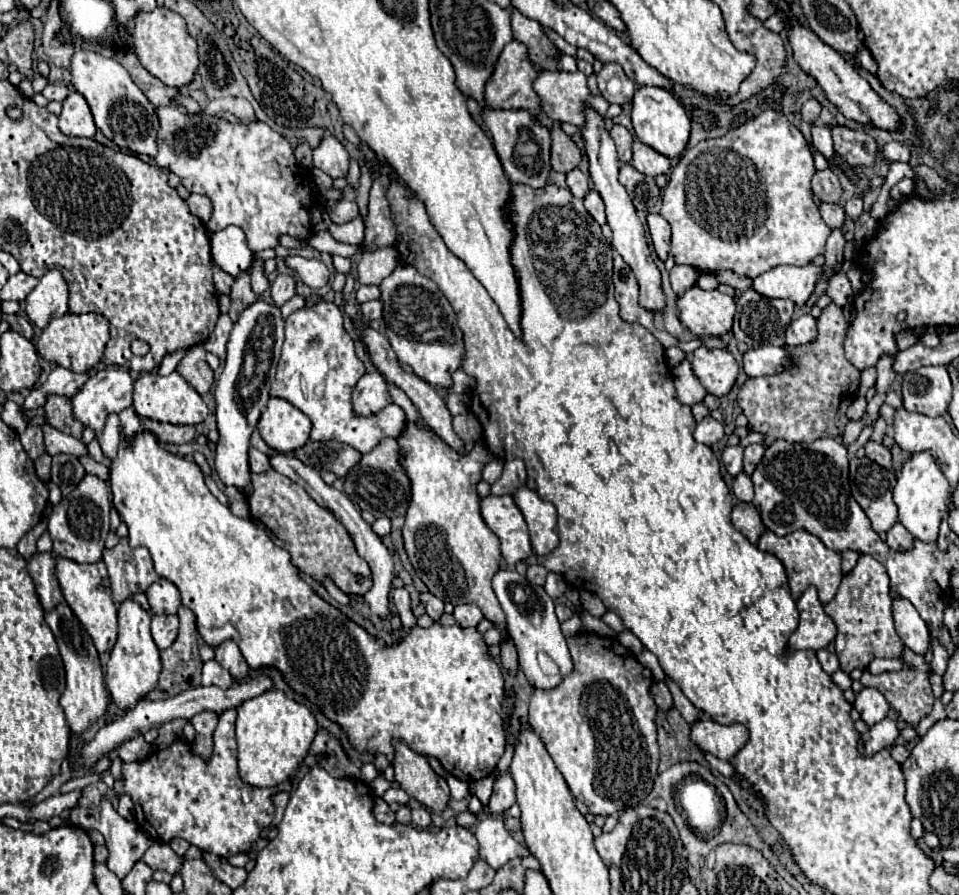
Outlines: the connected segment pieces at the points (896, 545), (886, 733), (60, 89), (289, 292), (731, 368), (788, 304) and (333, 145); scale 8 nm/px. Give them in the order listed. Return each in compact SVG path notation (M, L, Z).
M894 523L894 527L886 533L886 543L894 551L910 549L912 541L914 541L914 537L910 535L910 531L906 531L906 527L902 527L902 523Z
M886 717L880 723L876 723L874 727L870 727L868 733L862 735L862 739L860 739L860 753L862 755L874 755L876 751L880 751L884 747L892 747L898 735L900 735L898 721Z
M48 85L48 87L42 91L42 95L44 95L48 101L60 101L60 103L68 97L68 93L70 93L70 89L68 89L66 85Z
M278 275L272 283L272 301L280 307L296 293L296 279L290 275Z
M698 347L692 355L692 371L710 395L724 397L736 381L738 363L726 349Z
M748 289L738 297L736 321L732 333L738 341L758 347L772 343L784 335L786 325L794 313L794 303L788 299L766 299L756 291Z
M326 135L314 149L314 167L328 173L332 179L348 173L348 159L348 151L334 135Z

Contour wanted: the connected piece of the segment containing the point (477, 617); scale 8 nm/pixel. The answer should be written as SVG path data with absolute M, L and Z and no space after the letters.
M458 605L454 609L454 619L462 627L476 627L484 619L484 615L476 605Z

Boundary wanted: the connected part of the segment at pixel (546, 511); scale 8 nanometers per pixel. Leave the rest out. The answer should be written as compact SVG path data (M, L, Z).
M518 485L512 497L528 523L534 553L536 555L552 553L552 549L558 545L558 525L554 505L540 499L538 493L528 485Z

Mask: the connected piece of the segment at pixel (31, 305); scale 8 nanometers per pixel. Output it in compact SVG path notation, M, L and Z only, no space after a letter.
M58 269L48 271L34 291L26 297L26 315L30 323L46 327L52 319L68 313L68 283Z

